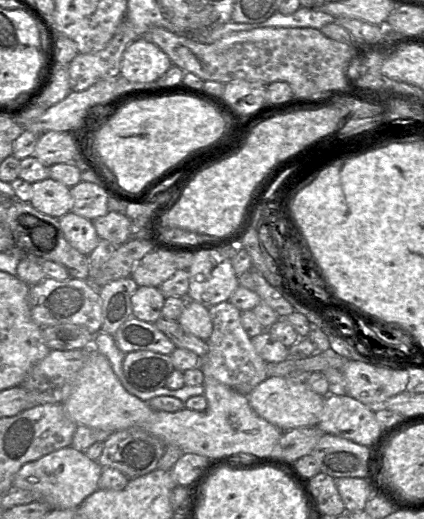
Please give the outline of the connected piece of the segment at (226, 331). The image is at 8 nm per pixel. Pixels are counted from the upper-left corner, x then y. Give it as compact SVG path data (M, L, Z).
M229 301L209 308L213 324L211 336L206 341L208 353L200 358L200 368L204 377L213 377L218 382L247 396L267 376L267 363L255 351L252 339L241 324L241 311Z

